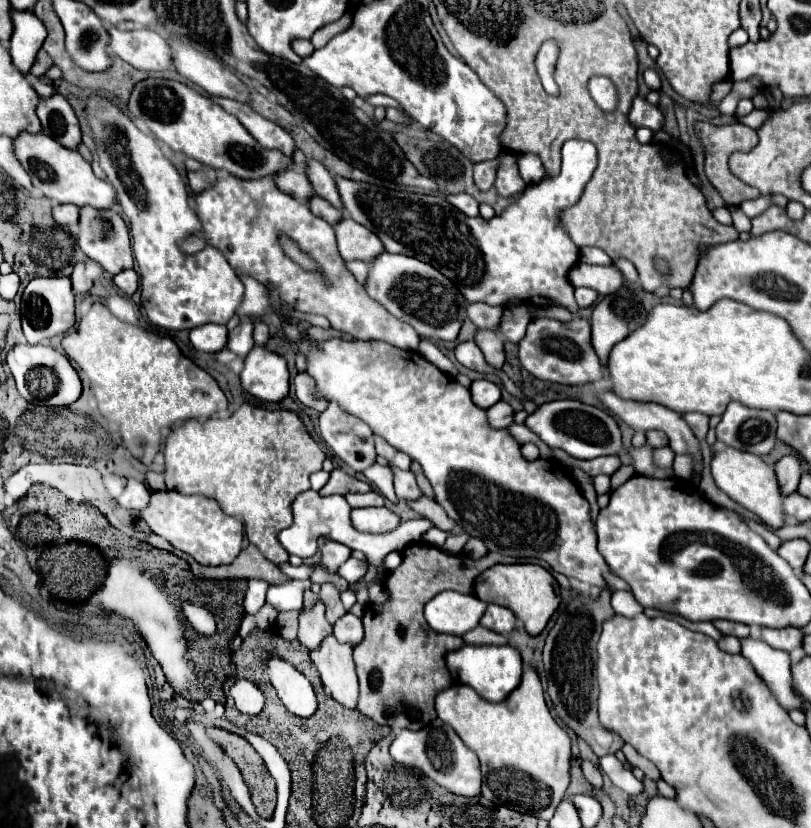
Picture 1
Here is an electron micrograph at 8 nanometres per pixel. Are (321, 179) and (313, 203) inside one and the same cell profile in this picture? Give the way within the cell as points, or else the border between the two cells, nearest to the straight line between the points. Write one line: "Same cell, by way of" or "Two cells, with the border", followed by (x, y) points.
Two cells, with the border (315, 193), (318, 196), (324, 198), (324, 200), (330, 202), (332, 206), (335, 206), (336, 208), (345, 211)

